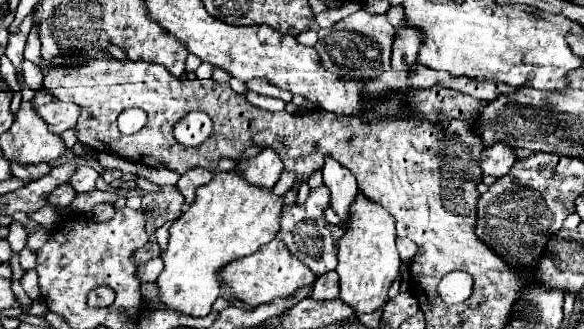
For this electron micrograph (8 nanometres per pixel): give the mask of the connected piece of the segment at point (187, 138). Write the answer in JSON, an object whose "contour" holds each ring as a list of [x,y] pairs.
{"contour":[[[188,112],[176,126],[174,138],[186,148],[196,148],[212,136],[212,120],[204,112]]]}

